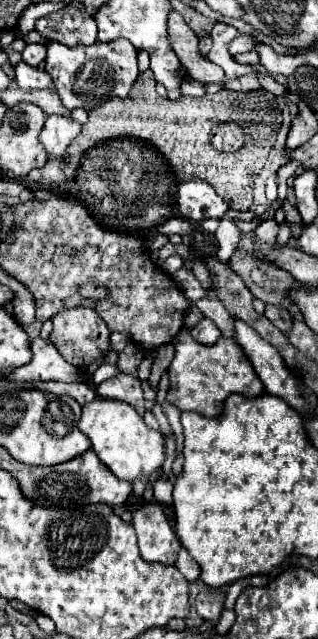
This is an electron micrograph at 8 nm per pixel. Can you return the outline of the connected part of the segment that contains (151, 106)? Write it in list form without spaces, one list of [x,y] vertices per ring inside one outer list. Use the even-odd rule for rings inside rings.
[[[148,69],[140,73],[140,77],[134,81],[134,87],[130,89],[128,97],[110,99],[104,105],[94,107],[94,111],[90,111],[80,135],[70,143],[67,155],[80,157],[88,147],[96,145],[98,141],[132,135],[136,139],[150,141],[166,155],[174,173],[178,175],[178,183],[186,179],[202,179],[216,189],[216,193],[230,205],[230,209],[246,211],[252,207],[254,177],[264,167],[268,151],[272,149],[276,135],[280,131],[280,125],[282,113],[278,109],[276,97],[266,89],[248,93],[222,89],[214,95],[180,97],[176,101],[170,101],[156,93],[154,75]],[[224,121],[238,123],[246,133],[246,141],[242,149],[238,149],[236,153],[220,153],[210,145],[212,125]]]

